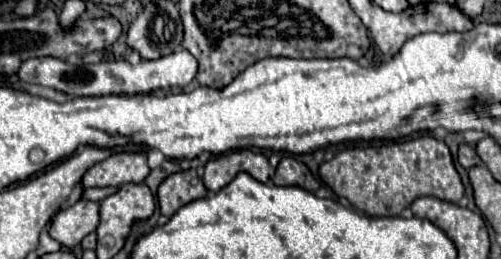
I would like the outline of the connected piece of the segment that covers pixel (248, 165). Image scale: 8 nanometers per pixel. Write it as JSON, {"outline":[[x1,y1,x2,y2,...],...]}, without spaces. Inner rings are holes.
{"outline":[[240,149,240,151,224,153,216,159,210,159,206,163,206,171,204,171,204,185,208,191,218,193,242,171,262,183,268,183,270,175,272,175,270,163,262,153,254,153,250,149]]}

